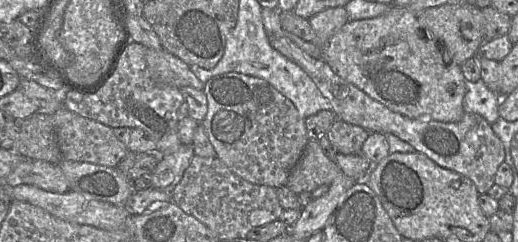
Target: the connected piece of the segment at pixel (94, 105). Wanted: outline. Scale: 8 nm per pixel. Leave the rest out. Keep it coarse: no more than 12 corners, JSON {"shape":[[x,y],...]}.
{"shape":[[131,41],[98,91],[63,108],[111,128],[143,129],[162,156],[181,145],[188,104],[155,86]]}

